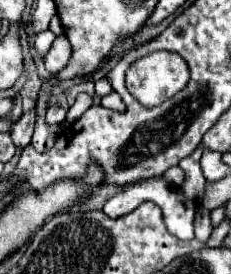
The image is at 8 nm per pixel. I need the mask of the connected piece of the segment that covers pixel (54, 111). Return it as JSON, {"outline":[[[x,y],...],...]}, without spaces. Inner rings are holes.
{"outline":[[[50,105],[46,111],[46,121],[50,125],[60,125],[66,119],[66,109],[62,109],[60,105]]]}

